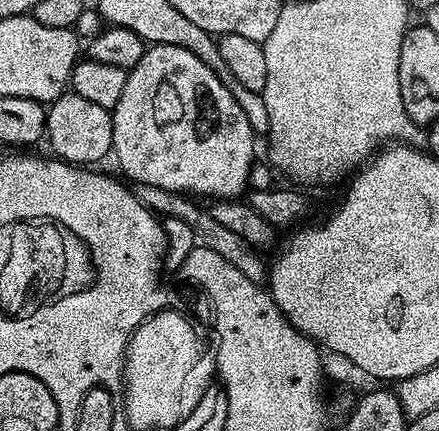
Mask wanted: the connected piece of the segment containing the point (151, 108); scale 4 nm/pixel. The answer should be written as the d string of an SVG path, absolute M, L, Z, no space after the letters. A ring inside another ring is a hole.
M153 44L151 47L145 51L144 57L142 58L142 62L138 62L138 66L134 66L131 72L128 73L128 77L126 78L126 86L122 89L122 98L118 98L118 102L116 103L116 107L111 109L112 120L113 120L113 144L112 144L112 152L114 153L114 157L116 156L116 160L120 163L120 168L125 172L126 175L132 179L132 182L136 184L145 184L146 186L158 186L162 190L170 190L171 192L178 192L181 194L187 194L192 198L200 198L196 196L212 196L211 198L240 198L245 195L246 189L248 188L248 179L250 178L250 170L252 169L252 165L254 161L257 159L256 156L256 140L258 140L257 133L253 132L252 127L250 126L250 122L246 122L246 114L242 114L242 106L238 106L238 102L234 98L233 94L230 94L230 91L226 90L226 87L222 86L220 82L218 82L218 78L215 76L214 72L210 70L208 66L202 59L195 57L194 54L190 52L190 50L183 49L181 46L172 46L172 45L160 45Z

